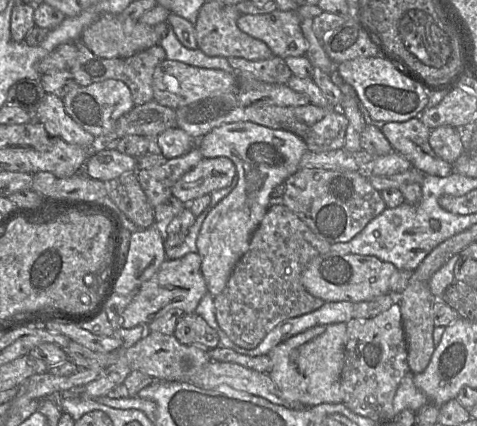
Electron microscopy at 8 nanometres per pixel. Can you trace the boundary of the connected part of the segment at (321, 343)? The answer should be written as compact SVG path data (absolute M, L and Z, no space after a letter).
M344 322L312 327L275 346L268 353L272 366L269 371L282 396L301 402L305 407L322 403L343 403L341 372L347 325Z

